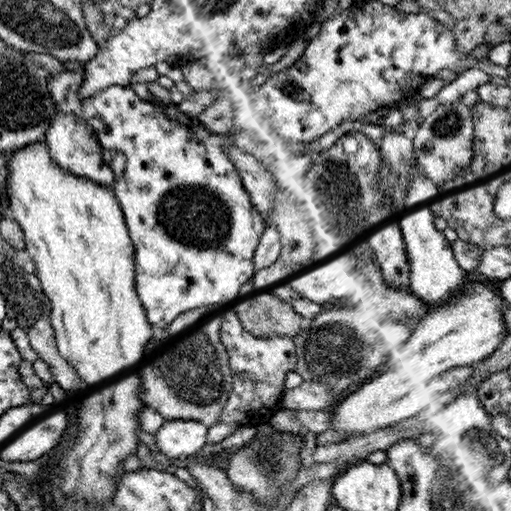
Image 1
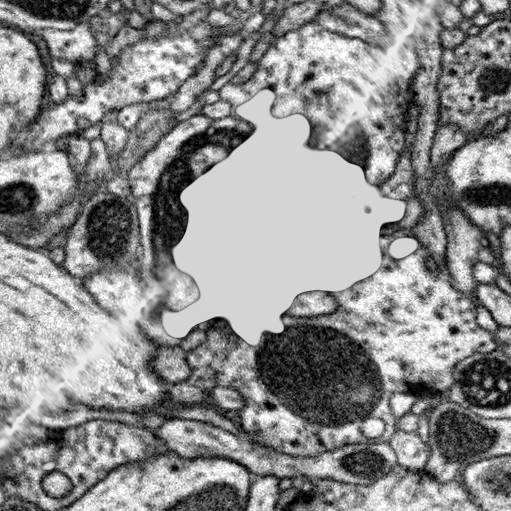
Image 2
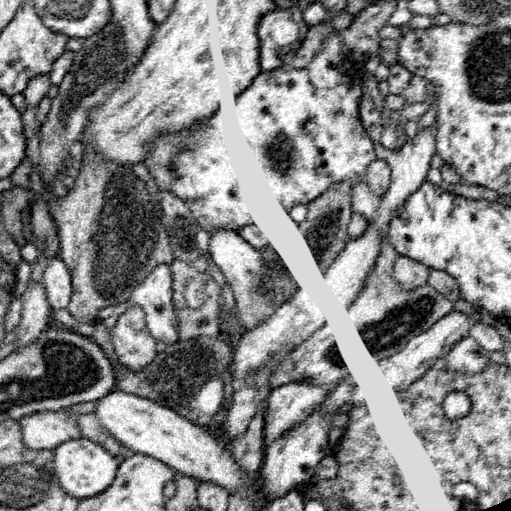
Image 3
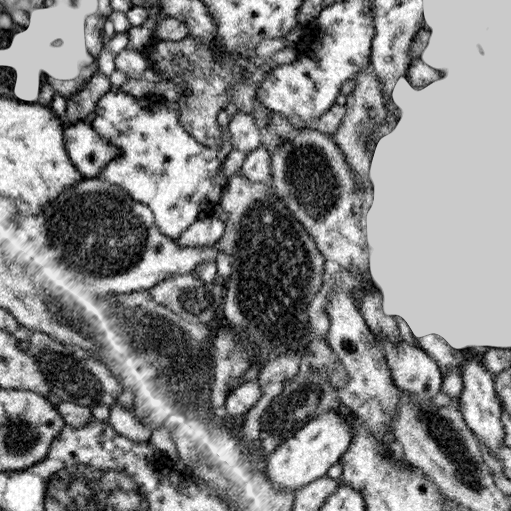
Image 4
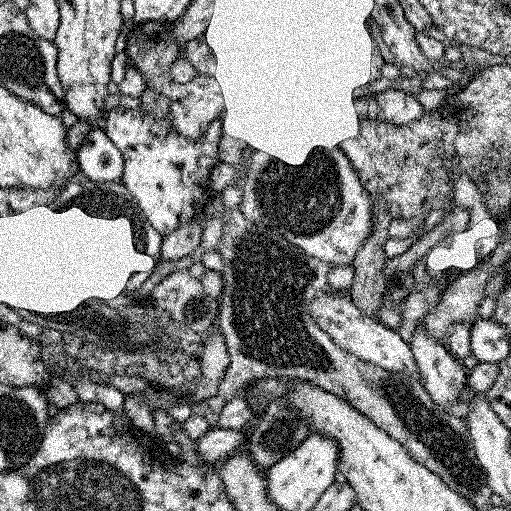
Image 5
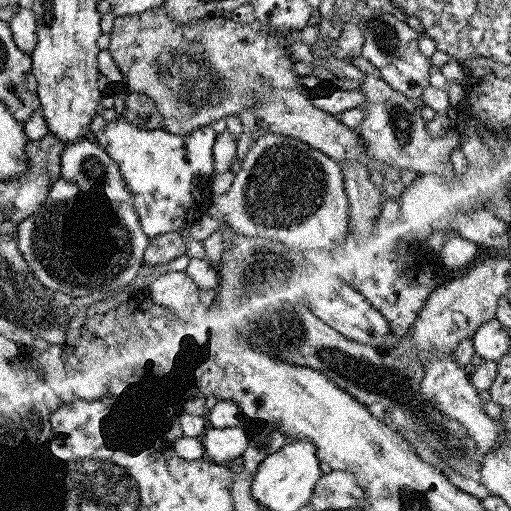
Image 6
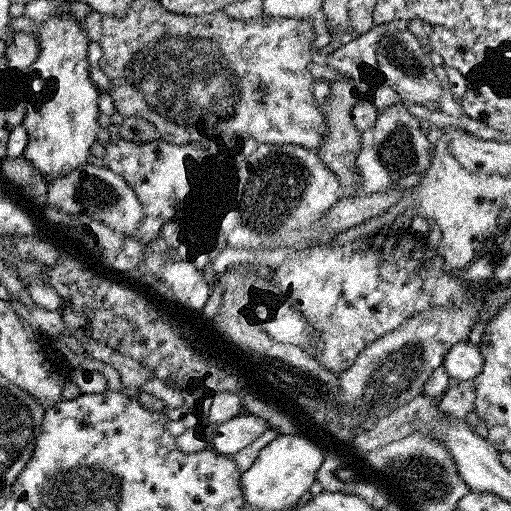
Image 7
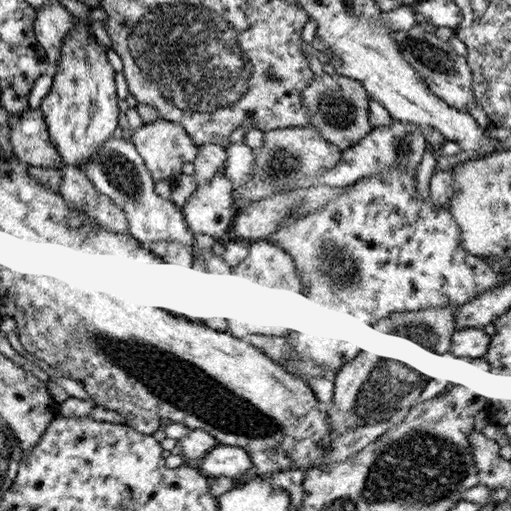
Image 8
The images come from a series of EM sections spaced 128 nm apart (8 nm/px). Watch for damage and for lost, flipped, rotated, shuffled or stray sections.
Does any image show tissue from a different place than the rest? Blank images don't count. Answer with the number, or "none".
2

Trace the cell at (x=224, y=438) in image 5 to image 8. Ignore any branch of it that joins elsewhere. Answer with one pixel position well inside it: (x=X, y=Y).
(x=224, y=460)

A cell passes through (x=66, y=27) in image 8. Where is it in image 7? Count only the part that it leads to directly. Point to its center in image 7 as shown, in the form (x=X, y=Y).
(x=21, y=49)

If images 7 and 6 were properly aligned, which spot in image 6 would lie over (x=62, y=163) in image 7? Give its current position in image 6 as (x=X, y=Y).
(x=71, y=148)

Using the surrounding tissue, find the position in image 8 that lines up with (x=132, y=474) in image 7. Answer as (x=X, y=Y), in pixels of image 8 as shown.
(x=122, y=492)

